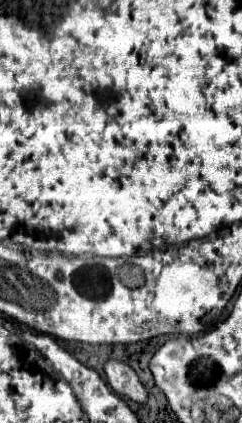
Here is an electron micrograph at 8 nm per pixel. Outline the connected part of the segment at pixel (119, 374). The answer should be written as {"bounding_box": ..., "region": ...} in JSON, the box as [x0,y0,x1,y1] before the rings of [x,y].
{"bounding_box":[105,360,147,406],"region":[[[109,360],[105,364],[105,374],[107,374],[109,386],[119,396],[137,402],[139,406],[143,406],[147,402],[147,390],[145,390],[145,386],[141,384],[141,380],[133,372],[133,368],[129,368],[127,364],[117,362],[117,360]]]}

